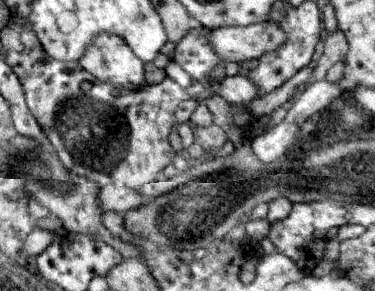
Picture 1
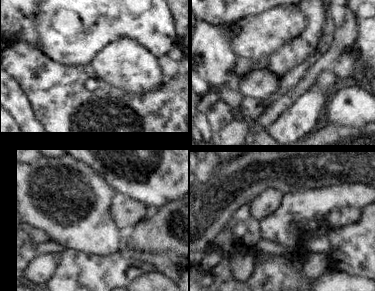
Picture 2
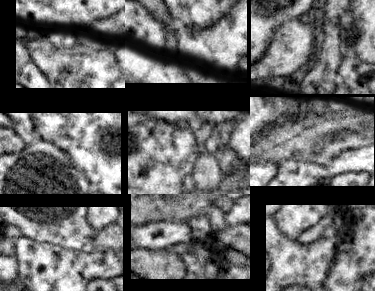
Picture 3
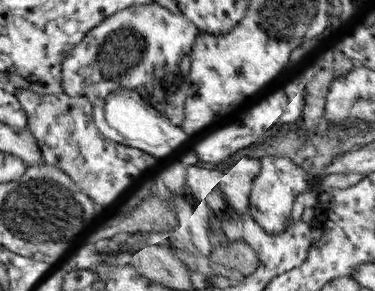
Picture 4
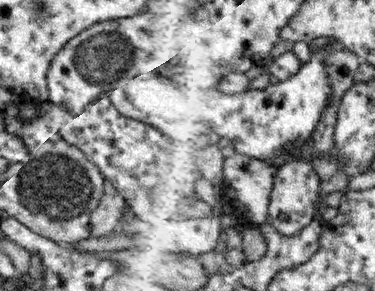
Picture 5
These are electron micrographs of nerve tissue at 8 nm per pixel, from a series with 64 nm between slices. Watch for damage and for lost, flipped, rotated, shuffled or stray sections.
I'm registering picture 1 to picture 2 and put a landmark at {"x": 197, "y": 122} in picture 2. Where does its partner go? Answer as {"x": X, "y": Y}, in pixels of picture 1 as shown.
{"x": 180, "y": 123}

